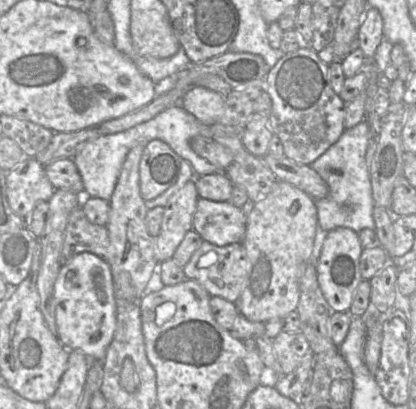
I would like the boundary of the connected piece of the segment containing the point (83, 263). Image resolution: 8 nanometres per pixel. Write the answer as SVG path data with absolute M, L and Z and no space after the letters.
M82 252L77 254L68 264L61 266L59 274L54 284L55 317L57 325L57 337L62 345L68 350L80 350L91 360L103 360L107 349L113 341L117 329L117 299L115 297L115 288L112 277L112 271L109 263L91 252Z

